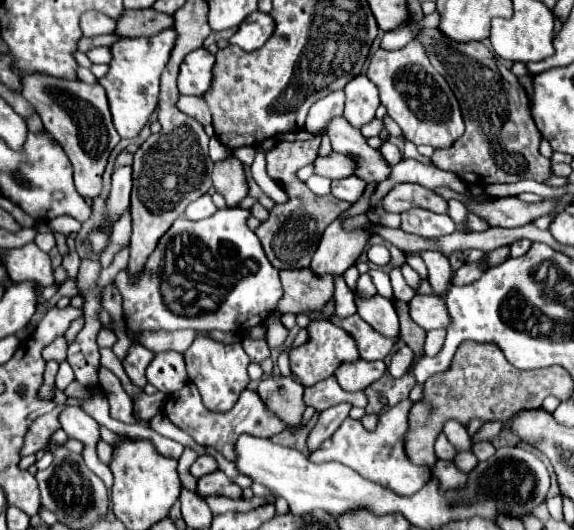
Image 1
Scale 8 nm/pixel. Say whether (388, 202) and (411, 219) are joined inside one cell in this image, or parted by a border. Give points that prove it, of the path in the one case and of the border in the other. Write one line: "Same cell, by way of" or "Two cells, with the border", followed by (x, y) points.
Two cells, with the border (400, 215), (402, 212), (405, 212), (410, 208), (417, 207), (425, 208), (426, 210), (431, 210), (432, 212), (437, 213), (447, 213)

